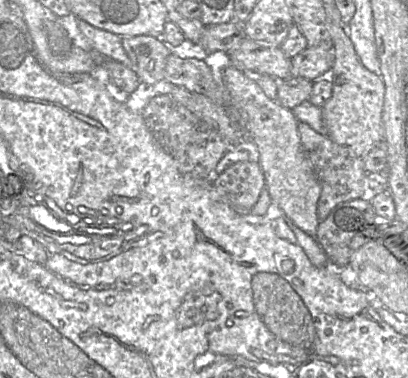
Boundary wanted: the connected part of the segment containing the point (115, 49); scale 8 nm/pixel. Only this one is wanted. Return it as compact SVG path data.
M78 19L78 27L91 50L126 66L131 66L131 60L122 46L121 36L94 27L81 19Z

